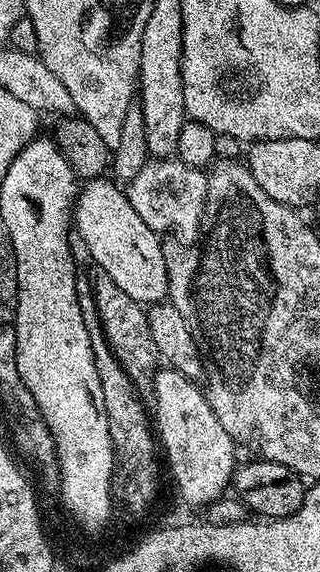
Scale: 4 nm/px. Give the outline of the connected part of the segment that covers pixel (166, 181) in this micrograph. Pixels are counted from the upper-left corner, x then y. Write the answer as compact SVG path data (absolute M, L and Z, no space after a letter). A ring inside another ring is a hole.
M157 158L146 163L145 169L128 181L127 195L131 206L139 213L139 218L151 226L151 230L158 234L178 232L181 236L193 236L201 228L201 215L209 204L209 178L202 169L192 168L176 158Z

